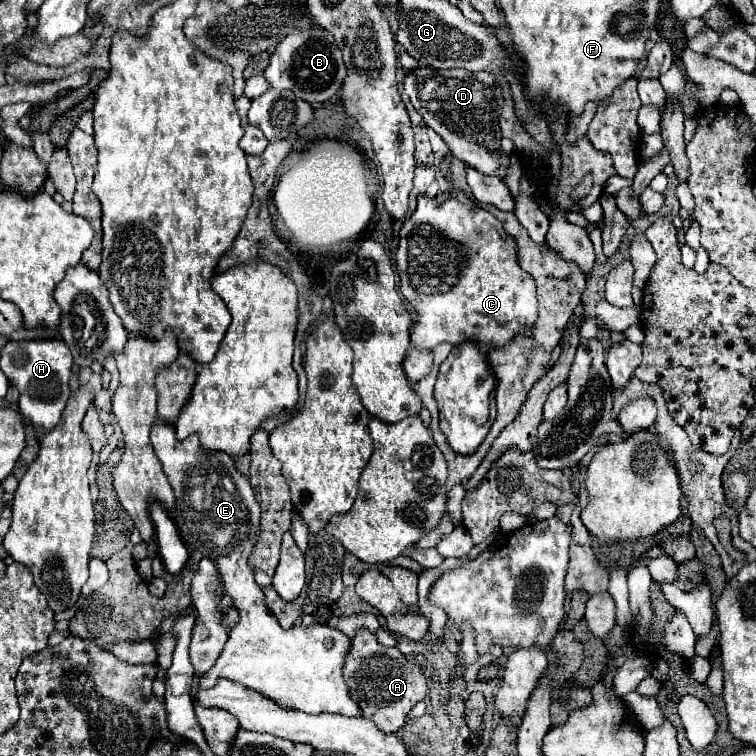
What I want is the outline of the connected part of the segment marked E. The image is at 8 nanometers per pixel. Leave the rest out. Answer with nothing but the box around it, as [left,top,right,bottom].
[152,420,362,716]

